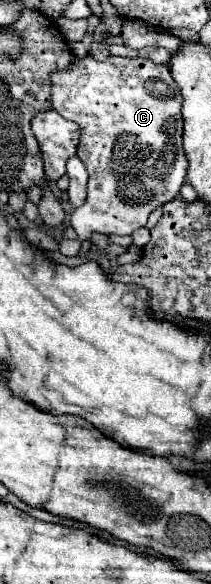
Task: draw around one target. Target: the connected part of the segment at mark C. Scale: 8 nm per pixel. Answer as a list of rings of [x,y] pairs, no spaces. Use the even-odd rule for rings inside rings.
[[[87,54],[85,58],[71,62],[67,70],[51,74],[51,104],[63,118],[77,122],[81,132],[77,156],[89,172],[89,184],[85,204],[71,214],[71,226],[79,240],[89,240],[93,232],[133,234],[147,224],[147,218],[155,208],[171,202],[179,194],[187,174],[187,158],[181,142],[183,96],[171,78],[169,66],[155,64],[149,58],[121,56],[109,56],[99,62]]]

